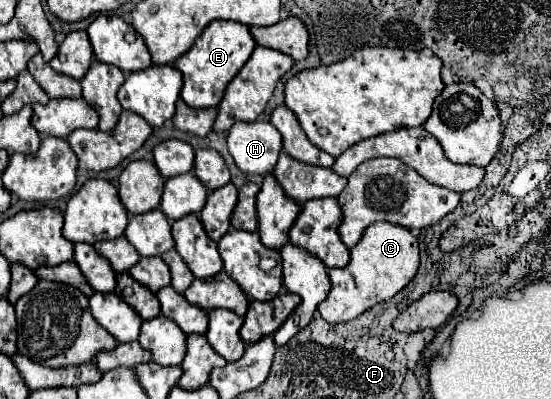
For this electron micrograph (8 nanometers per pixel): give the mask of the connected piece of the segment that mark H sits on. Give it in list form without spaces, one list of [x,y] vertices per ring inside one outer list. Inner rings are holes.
[[[266,120],[236,122],[228,132],[228,150],[244,174],[268,174],[282,150],[280,132]]]

